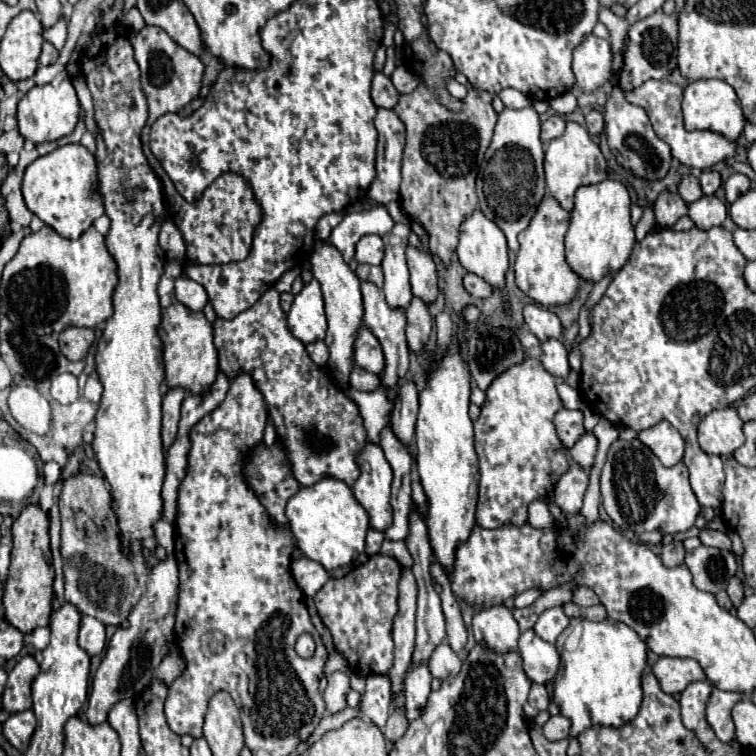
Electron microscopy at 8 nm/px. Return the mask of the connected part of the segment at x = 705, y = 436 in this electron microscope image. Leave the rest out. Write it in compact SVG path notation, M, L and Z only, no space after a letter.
M734 407L712 411L698 425L698 443L710 455L732 455L744 443L742 425Z

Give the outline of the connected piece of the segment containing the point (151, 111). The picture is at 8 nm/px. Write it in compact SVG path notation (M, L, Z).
M144 25L132 39L132 47L134 47L134 59L140 65L140 83L142 83L142 91L146 95L148 101L148 121L146 127L142 129L142 149L146 159L150 161L154 173L158 177L164 175L162 165L158 163L158 159L152 155L150 147L148 147L148 133L150 133L150 125L164 113L176 113L180 111L184 105L188 105L192 99L196 99L200 95L200 87L202 87L202 73L204 73L204 65L202 61L188 53L186 49L182 49L180 45L176 45L168 33L160 27L152 27L152 25Z

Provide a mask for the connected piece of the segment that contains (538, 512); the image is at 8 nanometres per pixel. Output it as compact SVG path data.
M536 499L528 507L528 523L532 527L554 527L554 517L550 515L546 503L542 499Z

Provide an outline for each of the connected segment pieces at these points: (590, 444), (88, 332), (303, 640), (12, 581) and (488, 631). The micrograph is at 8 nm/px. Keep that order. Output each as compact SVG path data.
M584 433L584 435L580 437L580 441L570 449L572 461L578 463L578 465L582 465L582 467L586 467L586 469L590 469L592 463L594 463L596 445L598 445L596 437L594 437L592 433Z
M66 327L66 331L60 333L60 351L70 361L84 359L92 343L94 343L94 329Z
M302 633L300 637L298 637L298 641L296 641L296 653L300 655L300 657L310 657L312 653L314 653L314 639L310 637L310 635L306 635L306 633Z
M28 505L12 525L12 563L4 587L4 609L6 621L20 629L22 633L30 633L36 627L44 627L50 623L52 599L54 599L54 567L48 539L48 513L38 505Z
M504 605L476 611L472 631L476 643L482 643L494 653L510 653L518 649L520 629L512 617L512 611Z

